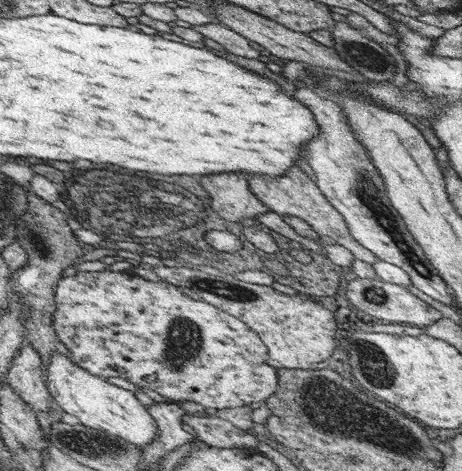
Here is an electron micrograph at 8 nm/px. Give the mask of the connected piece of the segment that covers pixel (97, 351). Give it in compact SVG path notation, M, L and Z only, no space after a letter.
M103 270L98 272L78 271L74 276L64 277L58 281L55 289L56 312L53 316L53 328L56 330L60 341L70 351L70 358L75 364L78 364L84 371L88 371L99 377L108 378L109 376L120 377L140 388L147 388L162 395L169 402L190 401L202 404L207 409L228 409L249 406L252 403L260 403L266 401L278 389L277 369L267 364L269 356L267 347L262 343L258 334L250 329L244 321L204 302L203 300L194 300L190 296L186 296L180 292L176 286L168 284L166 281L153 282L146 280L136 274L128 274L126 272L113 272Z

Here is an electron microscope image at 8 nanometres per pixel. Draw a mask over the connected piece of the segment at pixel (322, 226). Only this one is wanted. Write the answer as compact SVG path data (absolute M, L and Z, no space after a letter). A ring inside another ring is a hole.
M292 166L286 174L282 174L278 178L270 178L270 176L250 178L250 190L260 201L264 201L264 204L270 207L270 211L274 211L282 217L288 215L306 221L319 235L334 238L337 244L346 247L355 258L362 260L362 262L371 265L378 262L379 258L373 252L354 240L344 217L330 204L316 182L310 180L298 166Z

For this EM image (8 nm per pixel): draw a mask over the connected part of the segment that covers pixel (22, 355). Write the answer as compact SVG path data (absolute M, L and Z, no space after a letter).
M24 342L23 348L18 349L16 356L6 378L12 390L34 411L52 411L53 404L48 401L52 401L52 397L45 383L40 354L29 343Z

